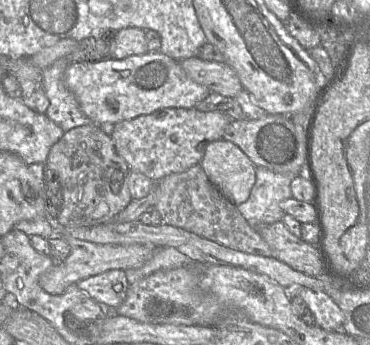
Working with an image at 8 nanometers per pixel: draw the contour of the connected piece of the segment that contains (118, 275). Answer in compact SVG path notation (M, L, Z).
M111 269L87 277L80 280L77 285L107 310L115 310L123 303L129 287L125 272L121 269Z

